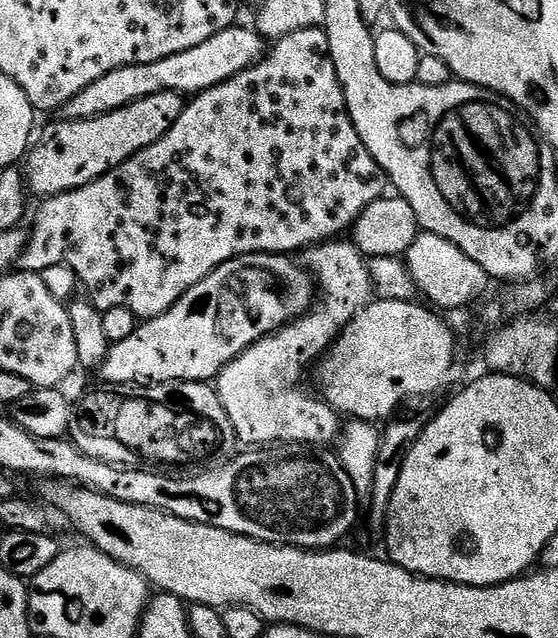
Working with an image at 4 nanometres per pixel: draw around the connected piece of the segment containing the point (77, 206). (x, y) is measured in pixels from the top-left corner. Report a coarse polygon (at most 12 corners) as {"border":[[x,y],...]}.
{"border":[[323,27],[36,212],[105,313],[337,239],[388,177]]}

